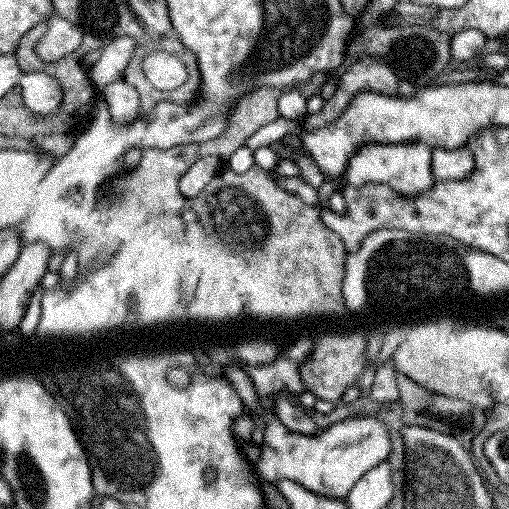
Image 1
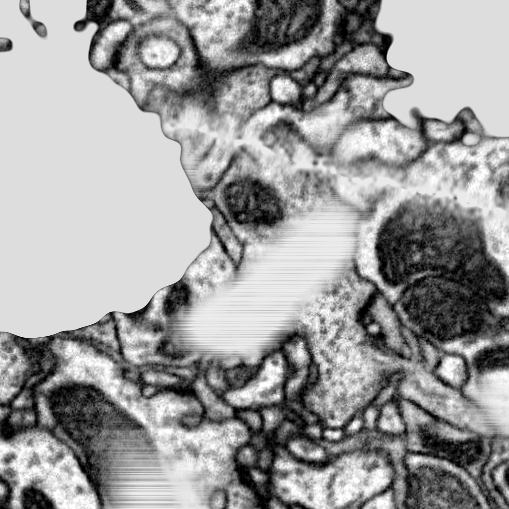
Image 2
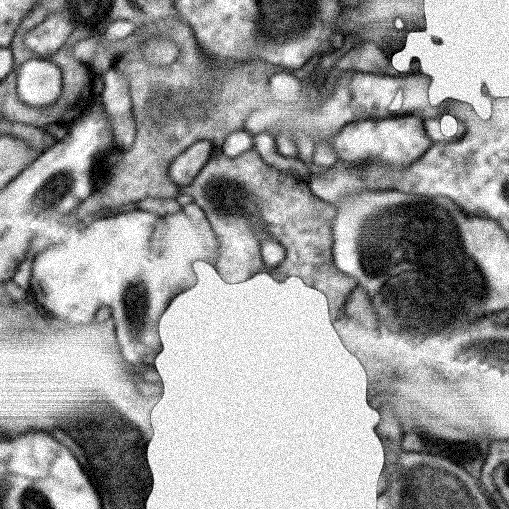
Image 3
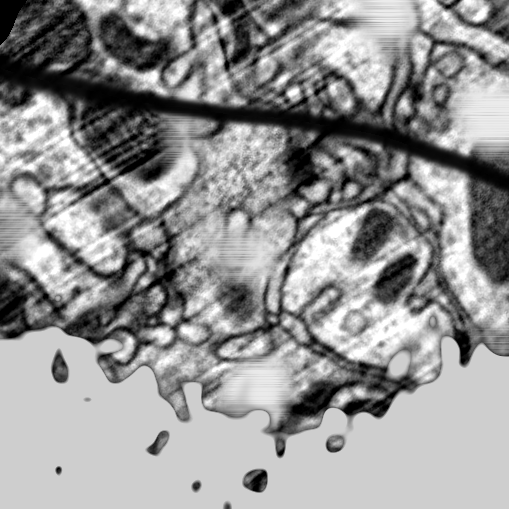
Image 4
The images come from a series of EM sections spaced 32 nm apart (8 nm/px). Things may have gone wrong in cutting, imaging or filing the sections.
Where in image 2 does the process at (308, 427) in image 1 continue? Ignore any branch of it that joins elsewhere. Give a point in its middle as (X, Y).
(301, 448)

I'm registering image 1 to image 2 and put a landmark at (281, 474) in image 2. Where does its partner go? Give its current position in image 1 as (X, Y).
(273, 449)

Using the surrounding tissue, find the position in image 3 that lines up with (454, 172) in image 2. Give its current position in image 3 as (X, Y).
(456, 168)

